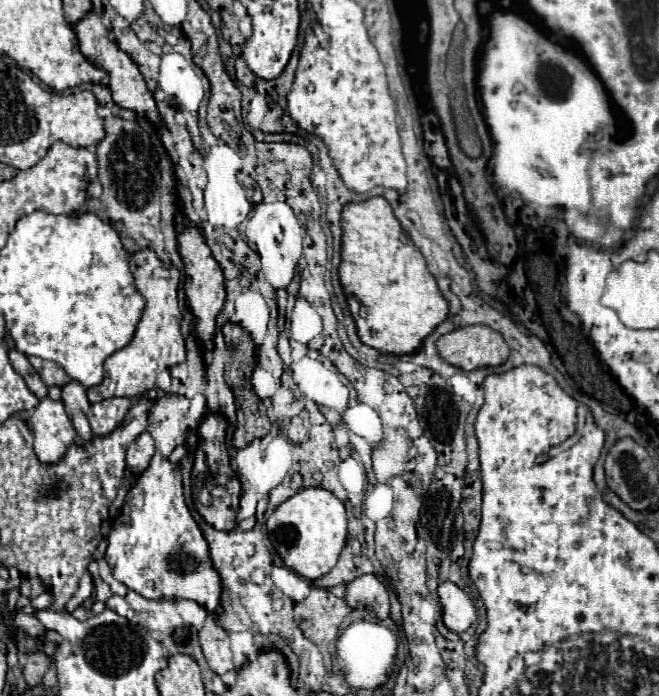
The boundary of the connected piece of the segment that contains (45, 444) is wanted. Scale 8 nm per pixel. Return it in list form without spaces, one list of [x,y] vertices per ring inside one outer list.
[[[51,397],[41,399],[35,407],[31,429],[35,435],[35,453],[43,463],[59,461],[77,435],[63,409],[63,403]]]

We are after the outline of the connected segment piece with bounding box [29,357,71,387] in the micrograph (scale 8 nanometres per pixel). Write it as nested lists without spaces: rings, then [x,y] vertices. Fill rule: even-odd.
[[[29,357],[31,365],[35,367],[35,371],[41,375],[41,379],[45,381],[45,385],[65,385],[67,381],[71,381],[71,377],[67,377],[67,373],[53,361],[45,361],[39,357]]]

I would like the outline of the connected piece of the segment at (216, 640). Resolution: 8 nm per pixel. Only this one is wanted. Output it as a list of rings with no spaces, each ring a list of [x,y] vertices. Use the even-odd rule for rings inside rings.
[[[213,615],[207,617],[205,625],[199,631],[199,643],[203,649],[203,655],[209,663],[209,667],[217,673],[223,675],[231,669],[235,669],[233,665],[233,653],[231,653],[231,641],[227,631],[215,621]]]

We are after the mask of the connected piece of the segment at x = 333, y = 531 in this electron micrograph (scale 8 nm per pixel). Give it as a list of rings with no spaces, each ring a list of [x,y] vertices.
[[[323,487],[297,491],[267,519],[267,535],[283,563],[297,575],[315,581],[329,573],[347,543],[347,513],[339,497]]]

